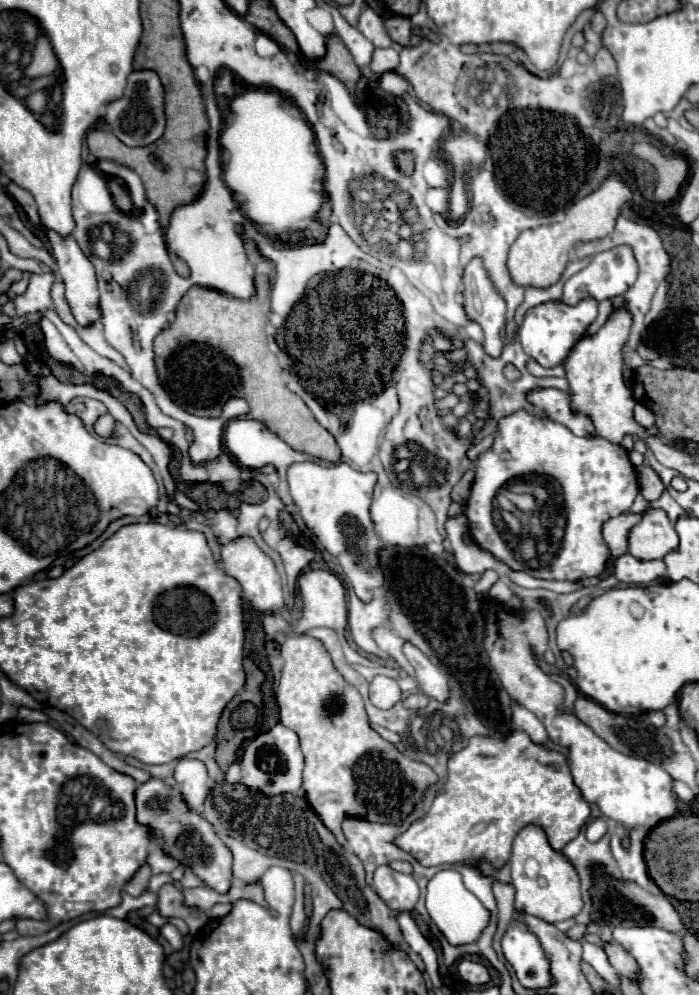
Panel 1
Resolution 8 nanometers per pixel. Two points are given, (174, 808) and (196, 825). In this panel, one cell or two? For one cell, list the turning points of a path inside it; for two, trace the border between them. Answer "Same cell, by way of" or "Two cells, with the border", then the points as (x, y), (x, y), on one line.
Same cell, by way of (186, 817)

